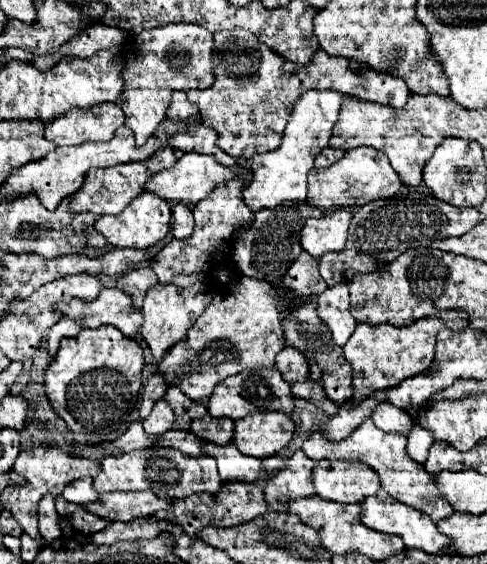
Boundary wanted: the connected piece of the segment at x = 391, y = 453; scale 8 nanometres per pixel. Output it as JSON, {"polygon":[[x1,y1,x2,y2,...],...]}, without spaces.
{"polygon":[[364,421,362,425,358,425,346,439,342,441,328,441,322,433,322,429,312,431,310,437,304,441,302,451,318,461,318,459,346,459,346,461,362,461,366,465,370,465,374,471,378,471,382,487,398,501,416,507,420,511,424,511,426,515,430,515,430,519,434,523,438,523,440,519,446,519,454,513,452,505,446,503,446,499,440,495,434,477,430,477,424,467,420,463,416,463,414,459,410,459,410,455,406,453,406,435,394,433,394,435,384,435,372,421]]}

